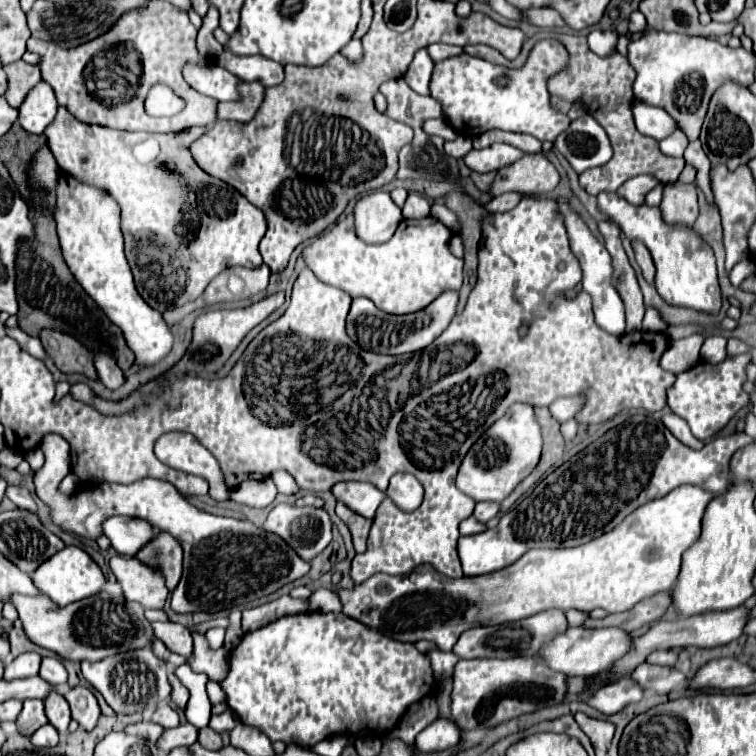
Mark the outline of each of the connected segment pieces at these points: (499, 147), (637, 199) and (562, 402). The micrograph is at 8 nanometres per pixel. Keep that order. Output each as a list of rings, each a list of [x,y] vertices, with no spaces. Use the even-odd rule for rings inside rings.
[[[495,143],[491,147],[485,149],[471,149],[463,161],[471,171],[479,171],[479,173],[487,173],[487,171],[497,171],[499,167],[503,167],[509,161],[515,161],[519,157],[523,157],[525,153],[505,145],[505,143]]]
[[[637,175],[627,179],[619,189],[619,197],[623,197],[625,201],[629,201],[631,205],[643,205],[645,203],[645,195],[657,185],[659,181],[651,175]]]
[[[573,397],[573,399],[557,399],[549,405],[549,413],[553,417],[557,417],[559,423],[565,423],[569,419],[573,419],[573,415],[577,413],[577,409],[581,407],[581,399]]]

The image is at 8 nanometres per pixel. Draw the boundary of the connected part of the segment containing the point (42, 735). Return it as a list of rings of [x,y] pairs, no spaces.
[[[43,725],[35,731],[35,735],[31,737],[31,743],[35,747],[55,747],[59,743],[59,735],[57,735],[57,729],[53,725]]]

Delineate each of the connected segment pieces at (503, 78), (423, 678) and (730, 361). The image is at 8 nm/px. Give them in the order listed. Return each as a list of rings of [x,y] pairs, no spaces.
[[[555,39],[537,41],[533,47],[533,59],[527,59],[517,69],[461,53],[459,57],[449,57],[447,61],[435,63],[429,91],[431,97],[441,103],[445,121],[463,137],[473,139],[489,129],[503,129],[529,133],[539,141],[553,141],[561,131],[569,127],[571,119],[551,107],[547,81],[555,73],[561,73],[567,63],[569,53]]]
[[[297,613],[297,615],[285,615],[257,631],[249,631],[241,637],[241,643],[231,651],[231,659],[229,659],[229,675],[221,681],[221,687],[227,695],[227,705],[237,713],[237,717],[241,719],[241,723],[257,727],[259,731],[267,733],[267,737],[271,741],[295,741],[301,745],[309,745],[315,747],[319,741],[323,741],[329,735],[357,735],[357,733],[371,733],[371,731],[383,731],[383,735],[387,735],[399,721],[399,717],[403,717],[403,713],[409,709],[409,705],[421,701],[427,695],[433,695],[437,689],[437,681],[431,669],[431,661],[427,653],[417,651],[415,643],[403,643],[403,641],[395,641],[387,635],[377,635],[377,629],[367,629],[367,625],[359,625],[359,621],[353,621],[347,615],[341,613]]]
[[[743,353],[737,357],[727,357],[725,361],[721,361],[717,365],[699,361],[689,371],[677,375],[677,381],[667,391],[669,409],[687,421],[687,425],[691,427],[691,433],[697,439],[705,441],[705,439],[713,437],[717,431],[721,431],[727,425],[727,421],[733,415],[737,415],[749,403],[749,395],[741,389],[743,381],[747,379],[745,367],[749,361],[751,361],[749,353]]]

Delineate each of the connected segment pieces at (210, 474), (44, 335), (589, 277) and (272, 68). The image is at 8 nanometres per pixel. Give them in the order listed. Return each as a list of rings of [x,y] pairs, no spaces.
[[[165,433],[155,443],[155,455],[161,463],[205,477],[209,481],[209,495],[215,501],[229,499],[229,489],[223,483],[217,459],[189,433]]]
[[[43,329],[39,333],[39,339],[47,351],[47,355],[55,361],[55,367],[63,373],[79,371],[91,379],[97,379],[95,367],[93,367],[93,355],[71,335]]]
[[[559,197],[557,199],[557,207],[559,207],[559,213],[563,215],[563,221],[565,221],[565,229],[569,233],[569,245],[571,245],[571,251],[573,255],[579,259],[579,265],[581,265],[581,271],[583,271],[583,289],[591,295],[593,299],[593,313],[595,313],[595,323],[605,329],[607,333],[613,333],[613,335],[623,335],[625,333],[625,307],[623,307],[623,301],[619,297],[619,293],[613,289],[611,285],[611,257],[607,253],[607,249],[591,235],[589,227],[583,223],[583,219],[569,207],[569,199],[565,197]]]
[[[223,51],[217,57],[217,65],[245,81],[259,81],[263,87],[275,87],[283,83],[283,65],[267,61],[267,57],[239,57]]]

